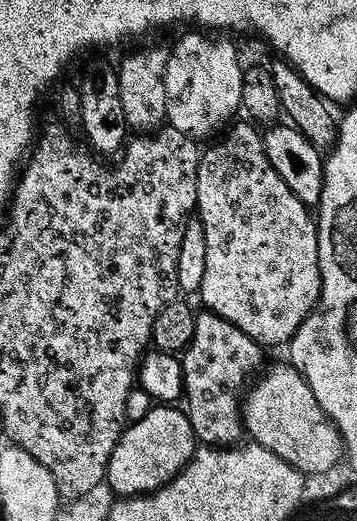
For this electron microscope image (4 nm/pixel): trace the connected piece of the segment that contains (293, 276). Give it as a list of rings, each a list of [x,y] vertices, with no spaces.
[[[242,119],[239,125],[236,124],[231,124],[214,141],[219,140],[215,145],[210,145],[207,149],[205,146],[204,152],[198,158],[198,174],[196,175],[196,199],[198,203],[196,206],[196,217],[197,220],[202,222],[204,227],[204,243],[208,247],[208,255],[206,256],[204,266],[204,283],[200,290],[200,298],[202,297],[203,303],[206,304],[203,306],[209,312],[228,319],[228,323],[240,327],[240,331],[244,331],[244,335],[248,335],[253,341],[257,341],[259,345],[263,347],[269,347],[269,345],[285,346],[294,338],[294,332],[304,323],[306,316],[314,310],[322,290],[320,263],[318,262],[318,226],[311,210],[303,201],[296,199],[296,195],[292,195],[292,191],[288,191],[288,183],[284,183],[284,179],[280,179],[280,175],[276,175],[276,167],[272,167],[272,163],[268,163],[263,134],[261,132],[257,133],[254,130],[257,128],[249,120]]]

